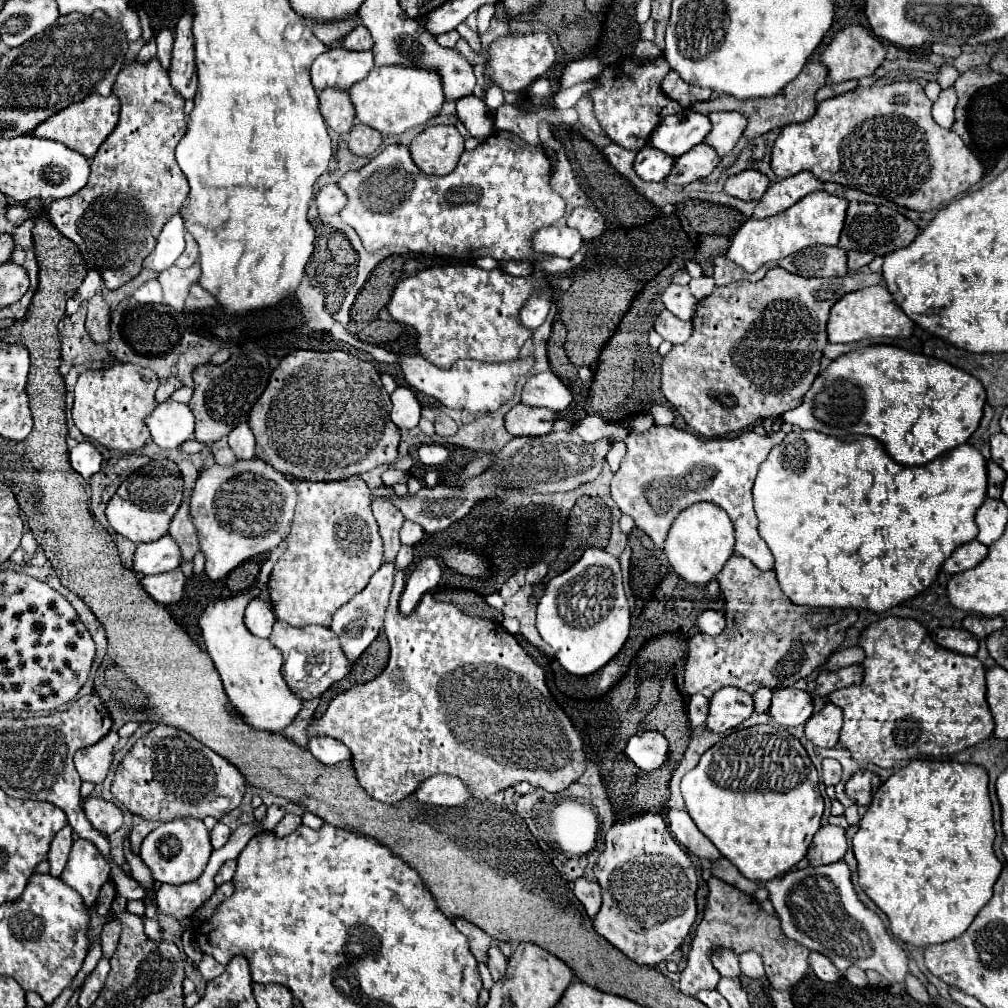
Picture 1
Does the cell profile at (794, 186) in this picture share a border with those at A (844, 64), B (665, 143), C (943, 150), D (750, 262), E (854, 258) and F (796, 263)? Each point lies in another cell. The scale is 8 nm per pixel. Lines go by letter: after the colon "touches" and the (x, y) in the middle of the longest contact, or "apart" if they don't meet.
A: apart
B: apart
C: touches (800, 172)
D: touches (788, 207)
E: apart
F: apart

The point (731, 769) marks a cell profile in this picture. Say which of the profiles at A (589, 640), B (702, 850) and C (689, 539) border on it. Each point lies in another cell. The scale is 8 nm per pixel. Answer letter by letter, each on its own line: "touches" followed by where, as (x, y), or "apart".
A: apart
B: touches (704, 835)
C: apart

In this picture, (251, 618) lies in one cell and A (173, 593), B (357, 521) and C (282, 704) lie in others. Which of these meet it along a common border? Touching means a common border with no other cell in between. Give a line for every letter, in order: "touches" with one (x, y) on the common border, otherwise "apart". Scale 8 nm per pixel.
A: apart
B: touches (272, 610)
C: touches (246, 625)

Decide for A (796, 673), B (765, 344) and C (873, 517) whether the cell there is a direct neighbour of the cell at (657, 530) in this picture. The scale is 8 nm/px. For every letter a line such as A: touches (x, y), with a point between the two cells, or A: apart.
A: touches (753, 562)
B: touches (716, 437)
C: touches (753, 503)

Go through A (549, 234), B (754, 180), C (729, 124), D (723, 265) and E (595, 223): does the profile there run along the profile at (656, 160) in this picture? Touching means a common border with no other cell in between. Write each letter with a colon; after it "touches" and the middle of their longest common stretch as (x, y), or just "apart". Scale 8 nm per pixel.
A: apart
B: apart
C: apart
D: apart
E: apart

